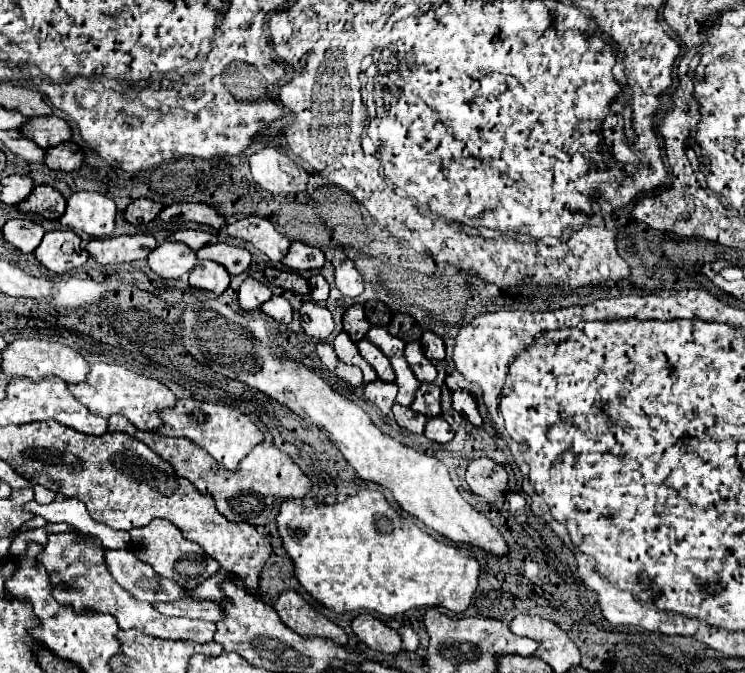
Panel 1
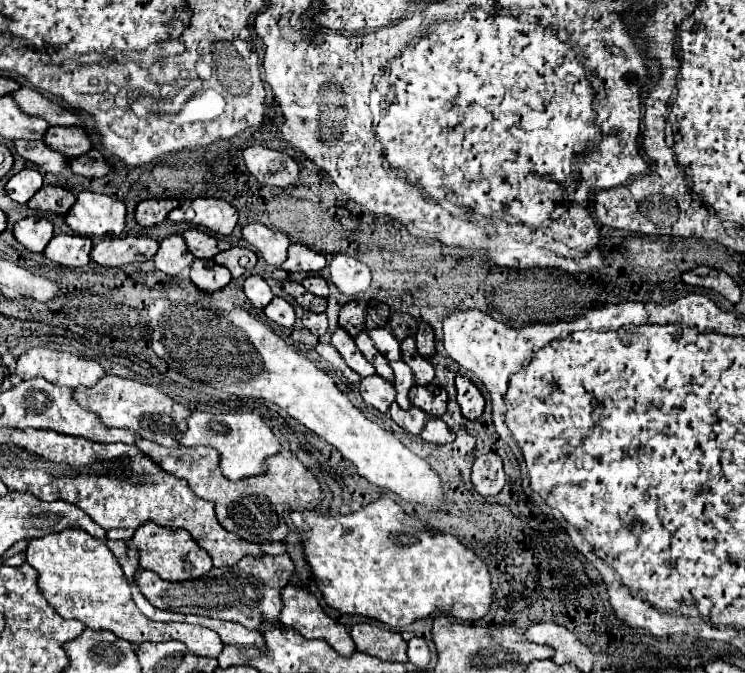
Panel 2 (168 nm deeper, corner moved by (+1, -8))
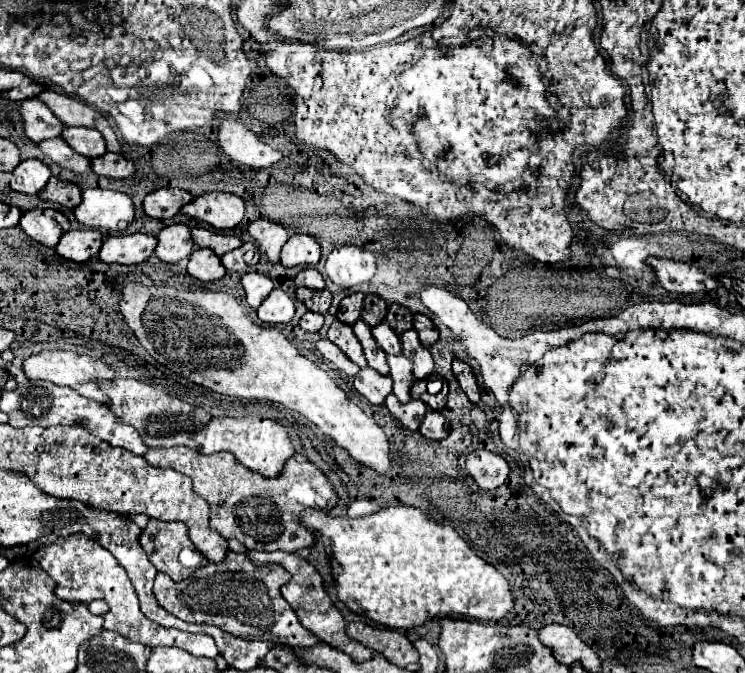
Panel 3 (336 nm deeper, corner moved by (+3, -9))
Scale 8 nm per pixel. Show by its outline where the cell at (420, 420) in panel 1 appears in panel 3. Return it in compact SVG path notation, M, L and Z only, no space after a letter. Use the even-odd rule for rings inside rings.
M390 393L390 395L386 397L386 407L388 407L388 411L390 411L398 421L402 421L402 425L408 427L410 431L416 431L416 429L420 427L422 419L424 419L424 415L426 415L426 411L428 411L428 407L426 407L424 401L412 399L412 401L408 401L408 403L400 403L394 393Z

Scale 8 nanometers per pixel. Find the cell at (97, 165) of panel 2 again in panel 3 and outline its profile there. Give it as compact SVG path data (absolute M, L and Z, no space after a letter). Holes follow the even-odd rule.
M106 153L104 157L92 159L92 169L98 175L110 177L110 179L126 179L136 171L136 165L132 159L126 159L118 153Z

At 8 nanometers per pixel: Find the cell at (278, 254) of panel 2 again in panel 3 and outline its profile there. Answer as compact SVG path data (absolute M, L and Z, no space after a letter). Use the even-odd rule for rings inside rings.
M258 219L248 225L248 233L266 251L266 255L272 263L280 261L280 251L290 237L284 225L268 221L268 219Z

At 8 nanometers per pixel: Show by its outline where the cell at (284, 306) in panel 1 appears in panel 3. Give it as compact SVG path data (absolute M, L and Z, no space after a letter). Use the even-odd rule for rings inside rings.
M274 289L256 311L260 321L288 323L294 317L294 301L282 289Z

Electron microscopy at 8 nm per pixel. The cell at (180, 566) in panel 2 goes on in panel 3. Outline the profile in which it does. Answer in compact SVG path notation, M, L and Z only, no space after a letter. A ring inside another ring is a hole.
M150 519L140 535L140 543L154 567L174 581L188 579L208 559L196 551L184 523L166 523Z

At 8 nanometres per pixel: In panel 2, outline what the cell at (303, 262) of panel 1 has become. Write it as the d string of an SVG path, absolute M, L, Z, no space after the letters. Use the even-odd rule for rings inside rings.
M292 244L288 250L288 258L282 264L286 272L310 272L316 274L326 266L326 258L302 244Z

